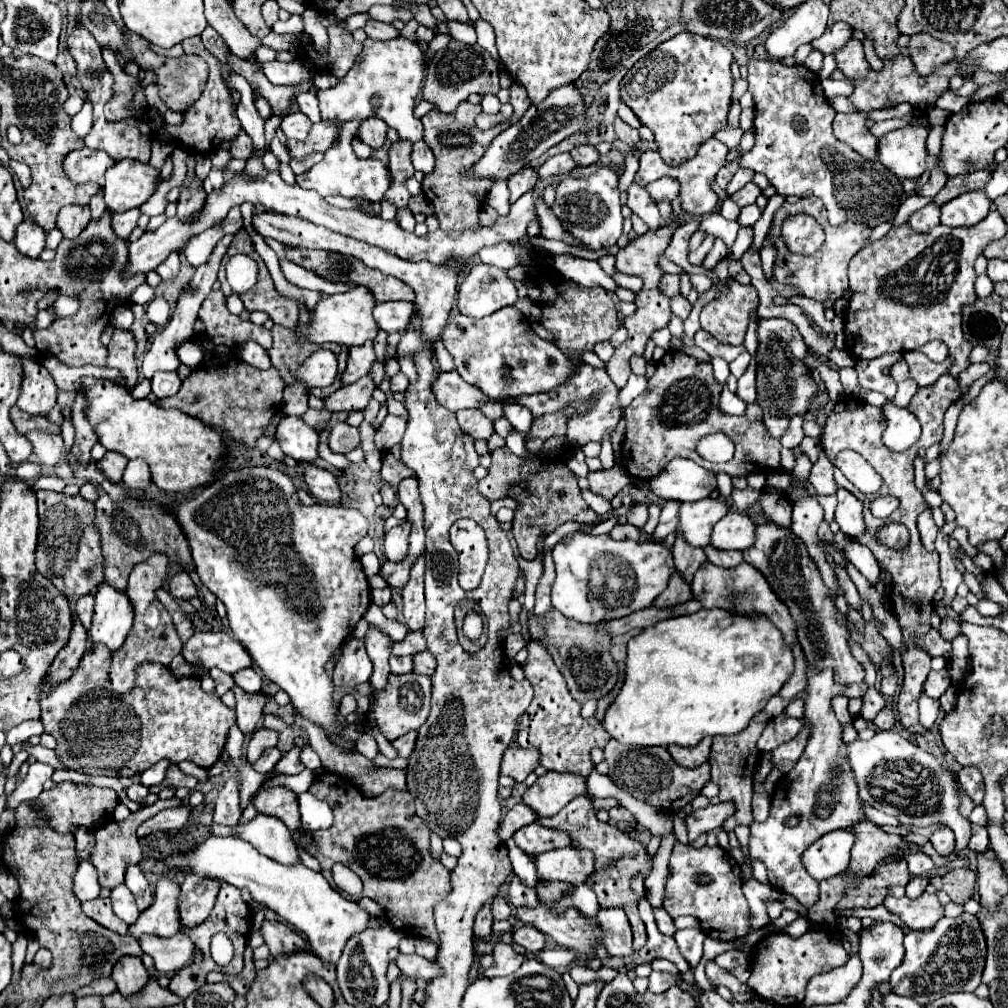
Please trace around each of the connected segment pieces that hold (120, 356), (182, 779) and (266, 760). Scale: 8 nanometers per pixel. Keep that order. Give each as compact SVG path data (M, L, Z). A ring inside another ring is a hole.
M115 329L107 349L109 349L107 367L119 369L127 381L127 387L135 387L139 373L137 373L137 363L135 363L137 341L135 341L133 333L123 331L123 329Z
M169 765L167 773L165 773L165 779L159 783L159 791L163 787L169 787L169 785L175 785L175 787L187 787L187 789L195 789L199 783L197 777L193 775L185 775L177 765Z
M269 747L269 749L265 749L265 753L253 763L253 769L259 771L259 773L269 773L271 767L275 767L279 759L281 759L281 751L279 751L277 747Z

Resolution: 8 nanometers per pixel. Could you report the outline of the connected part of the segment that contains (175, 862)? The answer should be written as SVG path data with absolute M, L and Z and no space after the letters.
M211 835L207 841L203 841L193 853L173 853L165 859L167 869L175 871L195 871L201 877L211 877L219 881L227 881L239 889L247 887L251 897L259 903L265 903L269 909L273 909L281 919L285 919L289 925L293 925L297 931L305 933L311 951L327 963L337 965L341 951L345 947L345 941L355 933L363 931L369 921L369 913L365 913L357 903L341 897L321 873L307 869L305 865L295 867L283 867L281 863L275 863L273 859L267 859L251 843L239 839L239 837L217 837Z

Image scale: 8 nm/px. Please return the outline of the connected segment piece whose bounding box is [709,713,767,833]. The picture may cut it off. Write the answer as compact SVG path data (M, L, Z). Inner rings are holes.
M757 713L743 731L735 733L735 735L713 737L713 747L711 747L711 757L709 757L711 779L719 785L719 799L735 799L735 803L737 803L737 813L733 815L733 819L727 819L727 823L723 823L723 829L727 833L735 831L737 825L753 823L751 795L753 795L753 775L757 771L757 759L759 759L759 749L755 747L755 743L761 737L765 725L767 725L767 715Z

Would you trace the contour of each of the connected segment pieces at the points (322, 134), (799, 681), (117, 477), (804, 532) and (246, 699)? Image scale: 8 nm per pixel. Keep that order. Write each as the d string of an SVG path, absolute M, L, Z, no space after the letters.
M321 121L311 127L311 135L305 141L287 141L291 157L301 157L313 151L325 153L339 135L339 125L335 121Z
M795 647L793 653L799 653L799 659L795 659L795 673L783 685L783 689L779 691L779 695L785 701L791 701L793 697L797 697L803 691L803 687L805 687L805 659L803 659L803 651L801 651L801 647Z
M105 453L105 457L99 461L99 469L111 479L113 483L121 483L121 475L125 471L127 459L119 453Z
M815 497L801 499L799 503L795 503L791 531L803 539L803 543L809 549L809 555L815 557L815 561L827 559L825 553L821 549L817 549L817 541L819 541L817 527L821 521L823 521L823 507L817 503Z
M237 685L231 691L235 693L235 699L237 699L237 707L235 707L235 711L237 711L237 725L239 725L239 729L245 735L249 735L251 731L257 729L257 725L259 725L259 721L263 717L263 707L269 701L269 695L263 693L263 691L247 693L247 691L243 691Z

